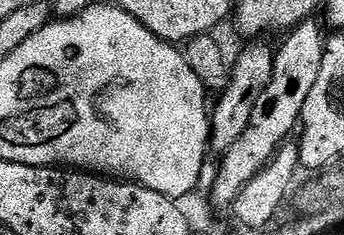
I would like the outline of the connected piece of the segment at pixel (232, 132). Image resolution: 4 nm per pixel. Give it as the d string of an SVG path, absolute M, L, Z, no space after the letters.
M252 40L249 41L252 42L249 44L248 47L245 48L244 51L241 52L240 55L237 56L236 62L235 58L234 61L231 63L230 66L230 73L228 75L228 87L226 87L224 90L219 91L218 97L220 98L217 100L215 99L214 105L211 107L210 110L210 150L213 155L216 154L216 156L222 156L225 154L228 149L238 140L238 136L242 136L242 132L246 132L246 124L250 124L250 115L251 113L254 112L254 104L258 104L258 96L262 96L262 92L266 90L266 84L270 82L270 76L274 72L274 56L276 55L275 49L270 45L269 47L267 46L266 43L267 41L264 40Z

